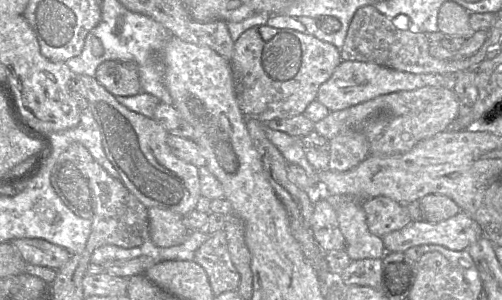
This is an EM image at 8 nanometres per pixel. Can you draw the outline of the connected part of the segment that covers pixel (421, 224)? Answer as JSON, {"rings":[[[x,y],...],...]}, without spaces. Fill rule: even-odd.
{"rings":[[[461,211],[438,222],[412,221],[404,228],[385,235],[383,242],[390,252],[405,252],[419,245],[440,245],[454,251],[463,251],[483,236],[480,225]]]}

